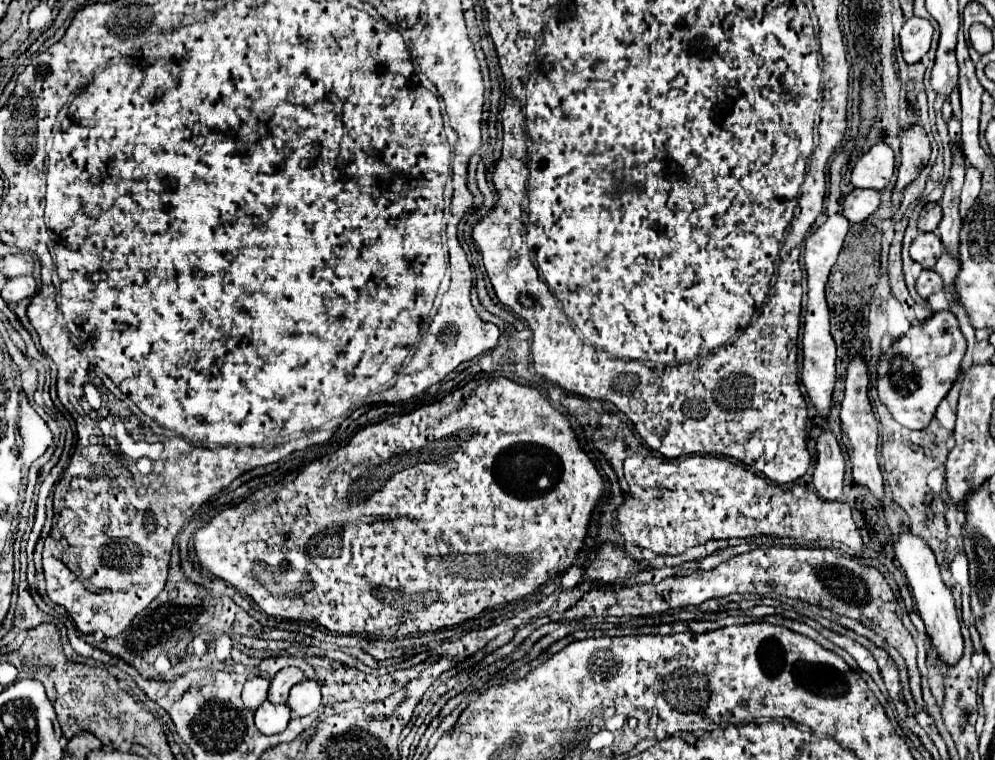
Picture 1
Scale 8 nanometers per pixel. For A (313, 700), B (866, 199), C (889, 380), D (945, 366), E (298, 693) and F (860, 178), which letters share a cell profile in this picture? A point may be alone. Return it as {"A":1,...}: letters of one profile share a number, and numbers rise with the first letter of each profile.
{"A":1,"B":2,"C":3,"D":3,"E":1,"F":4}

